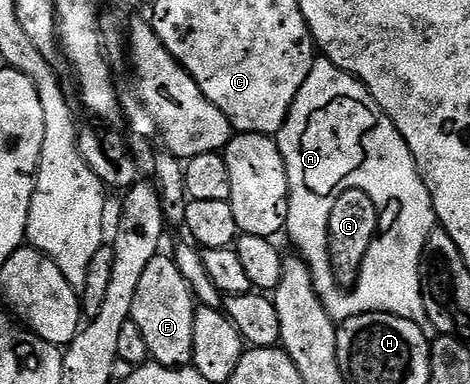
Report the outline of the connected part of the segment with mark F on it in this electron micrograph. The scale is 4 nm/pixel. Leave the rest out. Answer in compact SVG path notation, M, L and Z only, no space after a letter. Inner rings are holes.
M158 254L150 258L150 266L142 273L138 290L134 294L132 321L138 326L146 342L150 360L164 367L180 368L191 365L194 354L194 314L198 304L192 287L182 278L171 255Z

